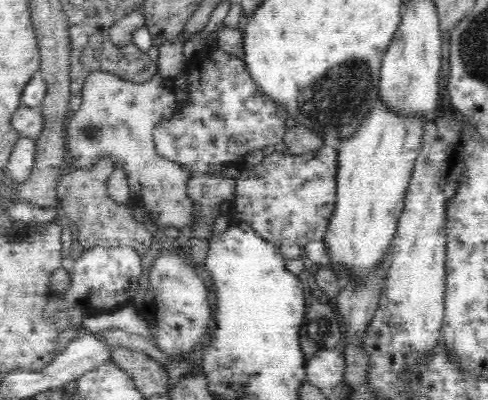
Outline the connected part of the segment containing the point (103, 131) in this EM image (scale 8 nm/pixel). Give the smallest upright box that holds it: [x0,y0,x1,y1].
[67,71,198,229]

